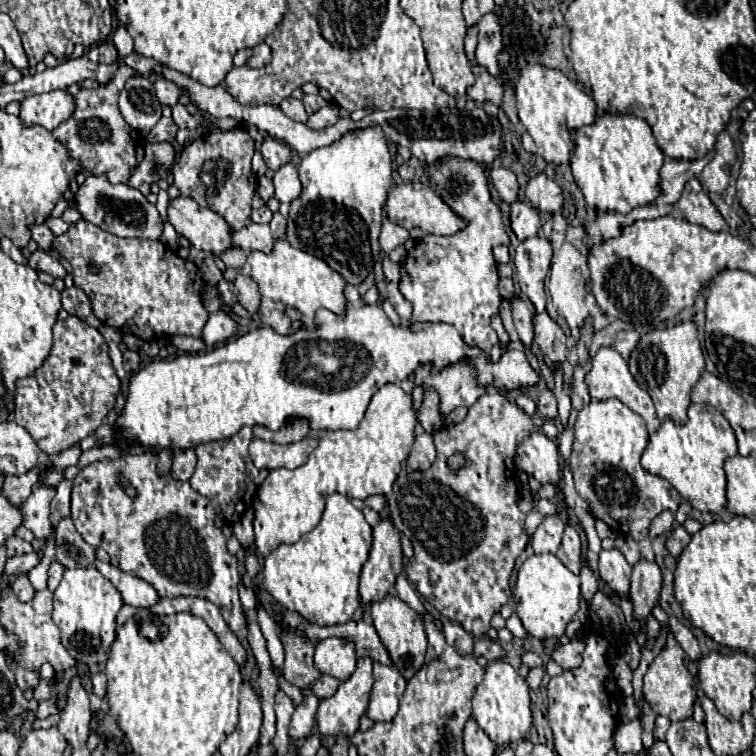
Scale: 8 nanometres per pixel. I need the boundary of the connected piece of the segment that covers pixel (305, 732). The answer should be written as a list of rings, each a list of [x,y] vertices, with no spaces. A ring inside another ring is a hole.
[[[309,694],[301,702],[301,706],[295,708],[295,714],[293,714],[291,724],[289,724],[289,738],[301,740],[301,738],[307,738],[311,734],[313,724],[315,724],[315,714],[317,714],[319,702],[321,700],[315,694]]]

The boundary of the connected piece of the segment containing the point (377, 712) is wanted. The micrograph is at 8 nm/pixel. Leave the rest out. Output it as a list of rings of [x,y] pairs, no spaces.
[[[373,662],[373,692],[371,692],[371,704],[367,708],[367,716],[373,722],[393,720],[399,700],[405,692],[405,678],[389,666],[383,666],[379,662]]]

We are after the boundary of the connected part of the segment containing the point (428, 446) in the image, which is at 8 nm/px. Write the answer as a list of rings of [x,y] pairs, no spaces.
[[[419,434],[415,438],[413,450],[407,458],[407,468],[409,470],[427,470],[431,468],[435,462],[435,444],[433,444],[433,436],[431,434]]]

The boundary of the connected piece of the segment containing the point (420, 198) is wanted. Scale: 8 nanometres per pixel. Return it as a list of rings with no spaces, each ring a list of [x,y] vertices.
[[[401,182],[389,190],[383,218],[391,220],[393,224],[397,224],[405,230],[421,228],[429,234],[443,234],[443,236],[455,234],[457,230],[463,228],[463,220],[459,220],[459,216],[455,216],[455,212],[451,212],[451,208],[447,208],[447,204],[443,204],[443,200],[439,200],[439,196],[435,196],[431,186],[413,184],[413,182]]]

